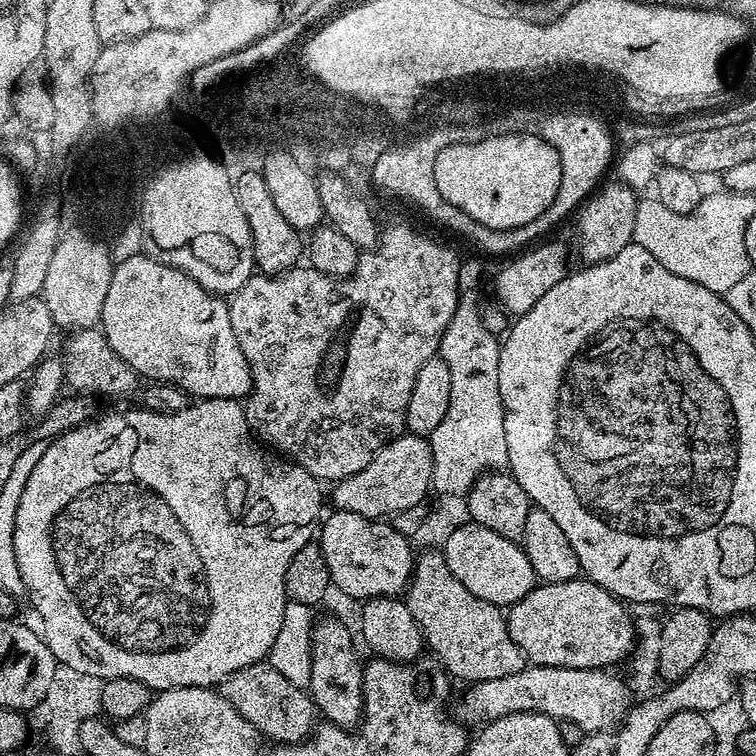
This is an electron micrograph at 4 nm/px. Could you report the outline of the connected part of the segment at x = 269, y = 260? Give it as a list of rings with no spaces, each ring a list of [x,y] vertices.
[[[255,170],[237,175],[234,187],[238,202],[242,206],[242,214],[246,214],[246,222],[250,222],[252,258],[255,267],[265,276],[278,276],[297,267],[301,263],[302,253],[306,248],[301,229],[290,226],[290,222],[282,218],[270,192],[270,186],[266,186],[263,171]]]

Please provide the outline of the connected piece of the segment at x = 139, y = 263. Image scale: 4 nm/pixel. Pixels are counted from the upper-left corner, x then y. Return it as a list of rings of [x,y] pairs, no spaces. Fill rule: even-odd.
[[[137,254],[131,256],[119,261],[113,267],[112,277],[110,278],[110,291],[106,294],[106,302],[102,302],[99,327],[104,333],[106,342],[110,342],[114,354],[118,354],[118,358],[125,360],[135,370],[137,377],[143,378],[145,381],[173,384],[187,392],[189,397],[192,398],[202,400],[226,398],[227,400],[243,401],[252,390],[252,375],[250,374],[250,366],[246,362],[246,354],[242,354],[242,346],[238,346],[238,338],[234,338],[234,326],[230,326],[230,314],[228,313],[227,303],[217,293],[208,292],[197,280],[190,278],[182,270],[178,270],[169,264],[163,264],[161,260],[156,259],[155,255],[144,255]]]

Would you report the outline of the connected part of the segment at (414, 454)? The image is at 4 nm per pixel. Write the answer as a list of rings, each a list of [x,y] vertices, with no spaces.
[[[401,434],[396,436],[350,478],[335,481],[336,488],[330,492],[337,509],[342,512],[357,512],[371,520],[391,518],[396,513],[423,505],[424,495],[432,488],[432,450],[429,441],[423,436]]]

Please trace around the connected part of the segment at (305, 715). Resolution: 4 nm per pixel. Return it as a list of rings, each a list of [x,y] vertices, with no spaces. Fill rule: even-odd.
[[[267,662],[242,666],[234,674],[230,674],[218,686],[218,691],[230,706],[250,726],[254,726],[260,732],[261,737],[276,740],[277,745],[301,744],[303,740],[312,735],[318,724],[316,704],[311,695],[305,689],[294,686],[283,674],[278,674],[274,666]]]

